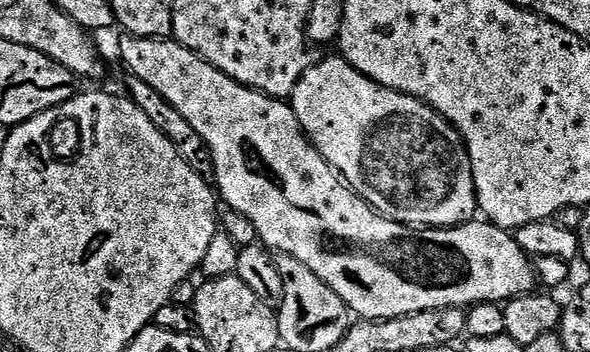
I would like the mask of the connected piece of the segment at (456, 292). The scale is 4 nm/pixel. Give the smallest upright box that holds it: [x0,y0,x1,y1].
[121,36,538,319]

